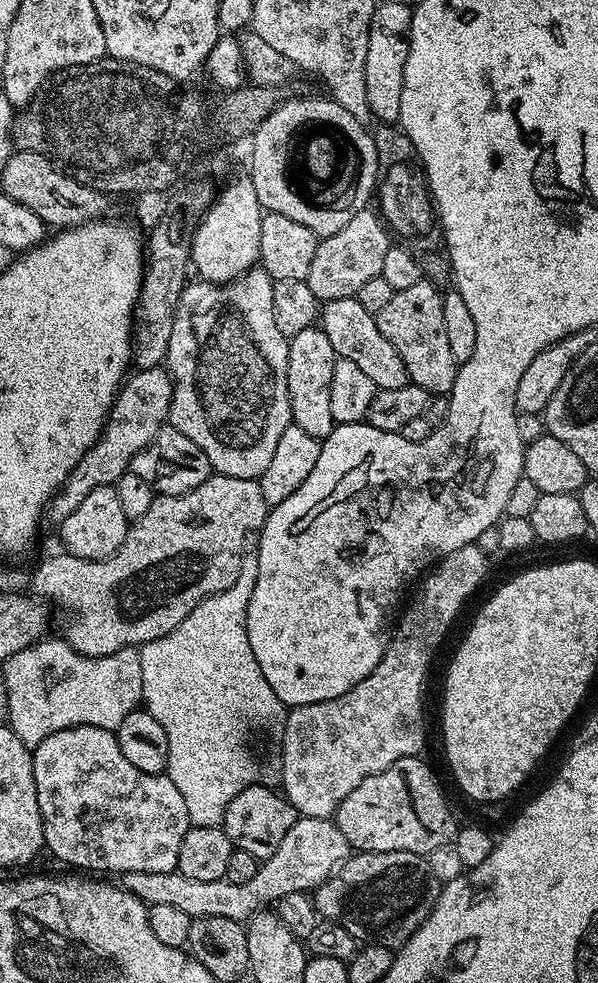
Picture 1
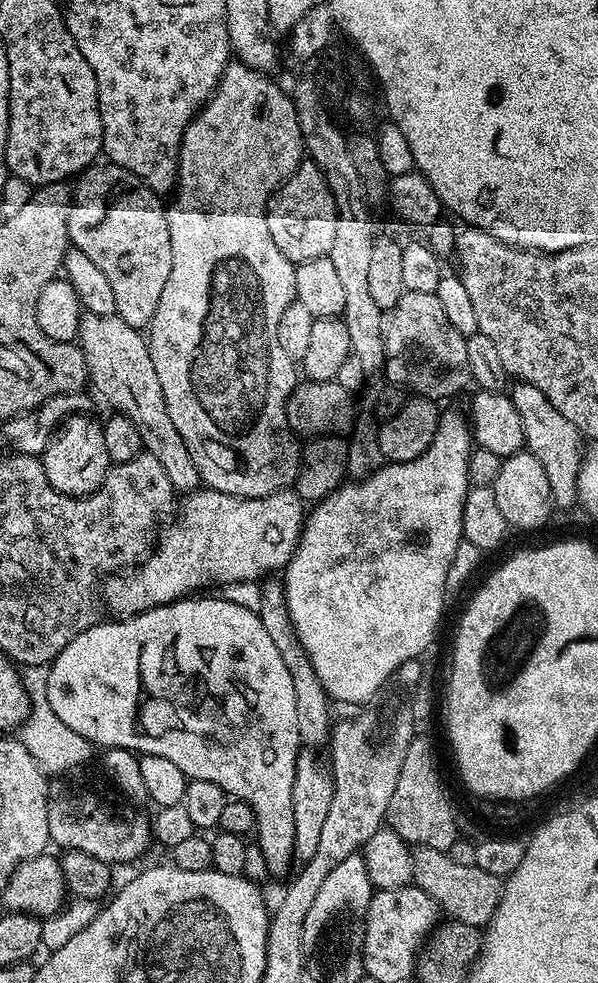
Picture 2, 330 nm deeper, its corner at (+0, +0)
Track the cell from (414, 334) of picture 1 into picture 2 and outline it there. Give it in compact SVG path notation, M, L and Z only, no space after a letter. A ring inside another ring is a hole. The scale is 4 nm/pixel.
M405 291L398 303L383 314L384 376L389 385L437 402L469 387L472 375L470 362L466 362L466 338L450 326L436 294Z

